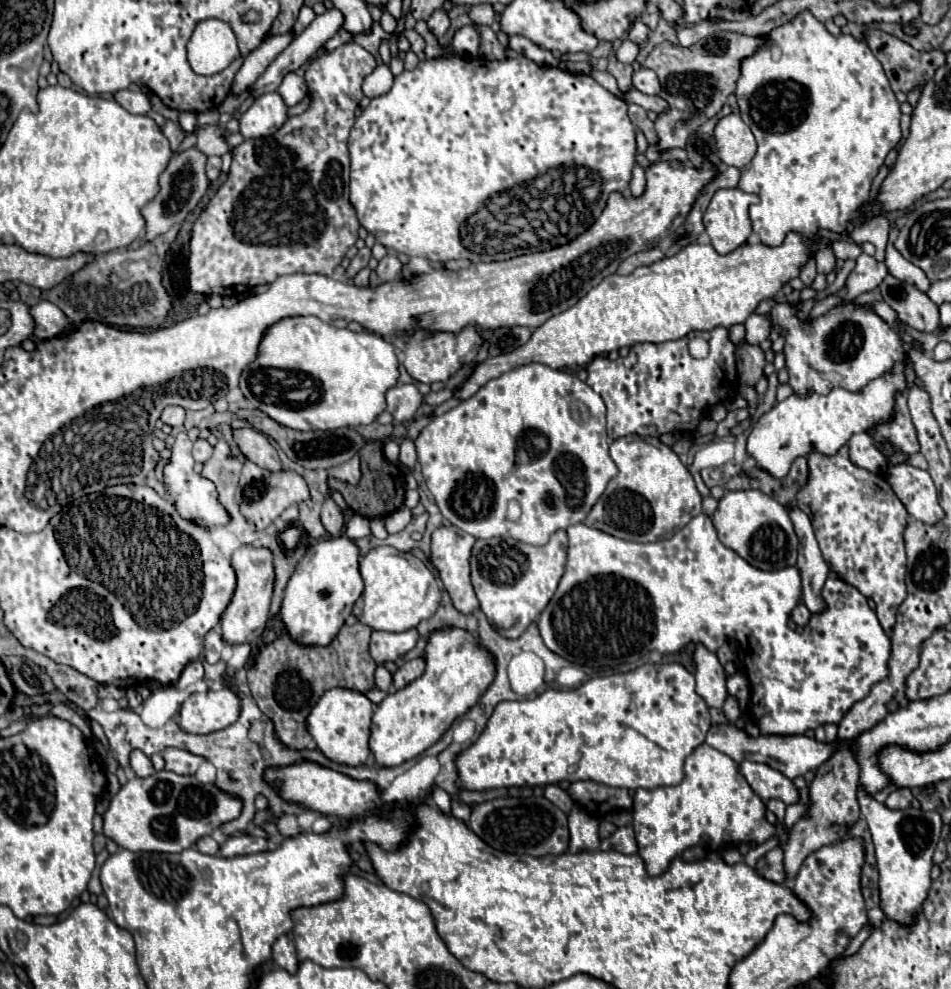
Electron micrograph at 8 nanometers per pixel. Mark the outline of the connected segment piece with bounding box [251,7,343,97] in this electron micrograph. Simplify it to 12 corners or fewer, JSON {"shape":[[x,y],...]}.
{"shape":[[327,9],[255,81],[253,95],[277,91],[343,25]]}

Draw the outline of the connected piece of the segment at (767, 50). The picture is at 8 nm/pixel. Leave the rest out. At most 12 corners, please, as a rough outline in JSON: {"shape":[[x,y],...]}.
{"shape":[[803,11],[741,61],[761,243],[845,233],[901,141],[881,63]]}

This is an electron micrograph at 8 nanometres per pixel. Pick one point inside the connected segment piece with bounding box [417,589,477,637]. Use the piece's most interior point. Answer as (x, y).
(447, 616)

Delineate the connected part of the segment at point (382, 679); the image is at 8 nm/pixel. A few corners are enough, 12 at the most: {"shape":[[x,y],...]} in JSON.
{"shape":[[377,667],[375,685],[387,689],[391,673],[385,667]]}

